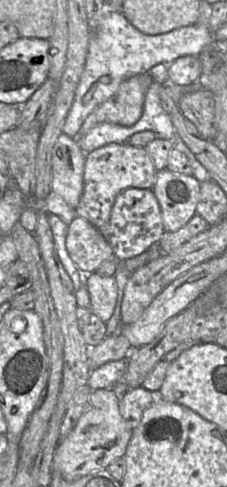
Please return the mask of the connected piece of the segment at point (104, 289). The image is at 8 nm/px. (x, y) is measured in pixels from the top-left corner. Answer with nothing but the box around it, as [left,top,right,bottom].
[85,272,118,323]

